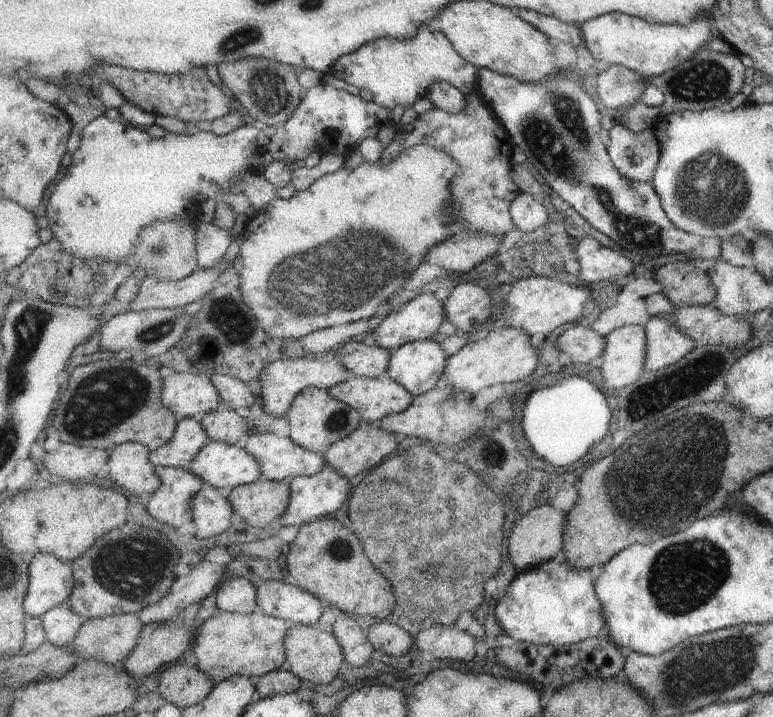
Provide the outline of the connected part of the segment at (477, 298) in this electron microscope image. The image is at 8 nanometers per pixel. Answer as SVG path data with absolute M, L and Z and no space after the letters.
M457 283L443 302L447 320L463 335L471 333L477 324L483 326L493 314L494 301L475 283Z

